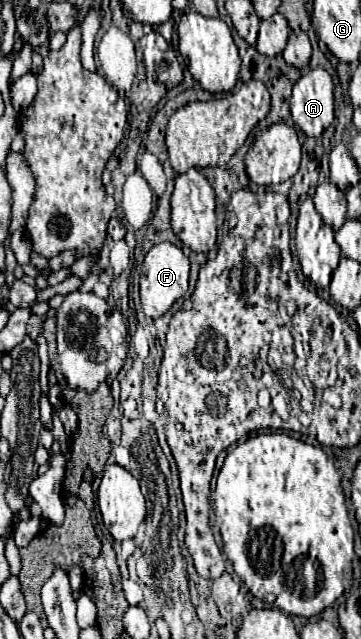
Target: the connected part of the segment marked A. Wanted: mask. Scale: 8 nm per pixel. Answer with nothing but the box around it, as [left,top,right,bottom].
[290,67,334,137]

